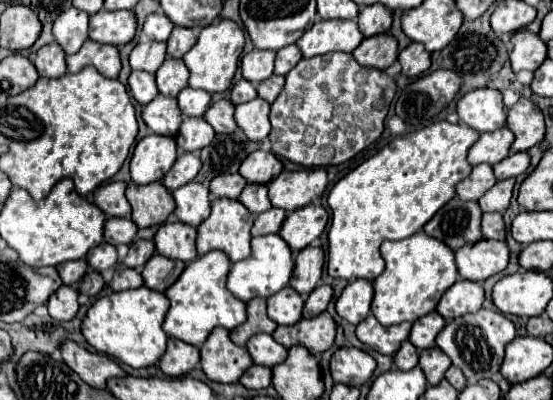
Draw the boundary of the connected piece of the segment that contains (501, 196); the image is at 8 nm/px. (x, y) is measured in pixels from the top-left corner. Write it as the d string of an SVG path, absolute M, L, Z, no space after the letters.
M504 179L498 181L486 195L480 197L480 207L482 211L498 211L504 213L510 205L510 197L512 197L512 189L514 189L514 179Z

